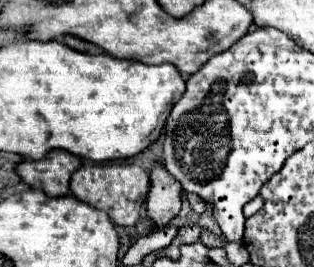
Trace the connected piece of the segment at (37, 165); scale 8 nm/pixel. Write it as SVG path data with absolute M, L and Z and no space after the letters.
M52 150L42 160L24 160L16 166L20 178L50 196L66 196L70 192L70 176L80 168L80 158L66 150Z

